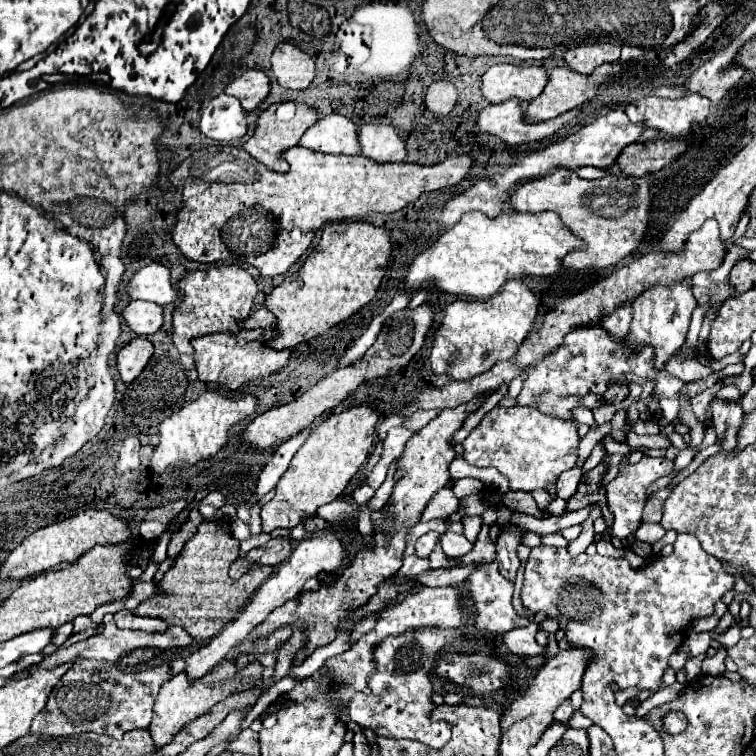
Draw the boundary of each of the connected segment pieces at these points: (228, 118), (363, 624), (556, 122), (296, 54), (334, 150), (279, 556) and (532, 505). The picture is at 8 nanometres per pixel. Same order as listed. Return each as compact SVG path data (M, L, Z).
M220 93L210 99L202 111L200 131L220 143L240 139L246 133L248 125L244 119L244 109L236 97Z
M374 611L374 613L370 613L370 615L366 615L366 617L362 617L356 625L354 625L354 629L352 629L352 639L350 639L350 645L354 645L362 635L366 635L372 627L374 627L374 621L376 621L376 617L380 615L380 611Z
M504 101L498 105L488 105L478 113L476 127L484 133L500 137L508 145L522 145L540 141L558 133L564 125L568 125L578 115L578 109L568 111L560 117L540 123L524 123L520 101Z
M278 43L272 53L272 73L286 89L306 89L314 79L314 61L292 43Z
M320 115L318 121L300 137L298 145L320 153L358 155L360 145L356 141L356 129L358 127L344 115Z
M274 537L268 541L266 547L254 549L250 555L246 555L252 563L262 563L262 565L278 565L282 563L288 555L292 553L292 543L286 537Z
M511 491L503 495L503 502L511 510L532 515L536 518L544 518L544 513L538 508L532 495L524 491Z

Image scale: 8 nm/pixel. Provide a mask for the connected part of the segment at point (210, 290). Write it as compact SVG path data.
M222 265L222 267L212 267L206 271L190 271L186 273L178 289L182 293L182 301L176 305L172 317L174 317L174 345L180 349L180 353L194 353L190 339L192 337L202 337L208 333L236 333L240 331L238 321L246 319L252 305L254 297L258 293L254 277L238 267L238 265Z

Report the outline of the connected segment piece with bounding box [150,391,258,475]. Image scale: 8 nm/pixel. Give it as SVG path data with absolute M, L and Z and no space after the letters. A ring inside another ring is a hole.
M216 391L202 393L196 401L182 407L178 413L166 417L160 423L160 443L154 449L150 469L158 475L170 473L172 469L182 469L184 465L192 465L200 459L212 457L226 445L228 435L236 429L244 419L256 413L258 399L254 395L244 395L240 399L228 399Z

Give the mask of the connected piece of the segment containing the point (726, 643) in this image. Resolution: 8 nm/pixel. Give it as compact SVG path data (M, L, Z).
M732 626L724 634L713 635L713 637L722 646L728 649L736 645L736 643L741 639L740 630L741 628L739 626Z

